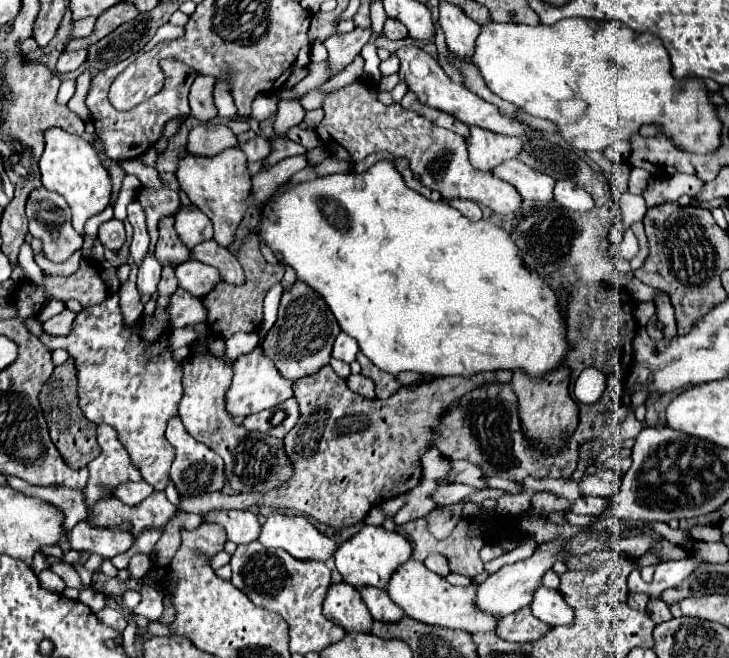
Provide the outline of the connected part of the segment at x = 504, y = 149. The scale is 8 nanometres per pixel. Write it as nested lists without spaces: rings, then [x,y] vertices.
[[[469,127],[469,161],[475,169],[491,171],[505,159],[517,157],[523,139],[497,135],[481,127]]]

